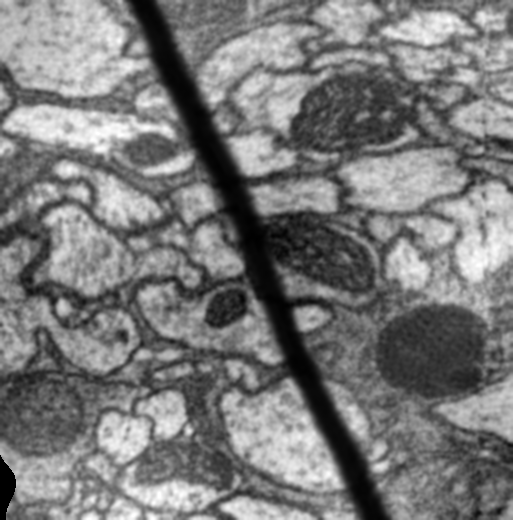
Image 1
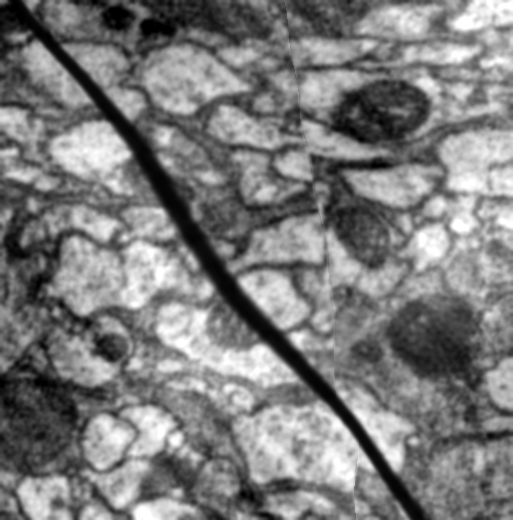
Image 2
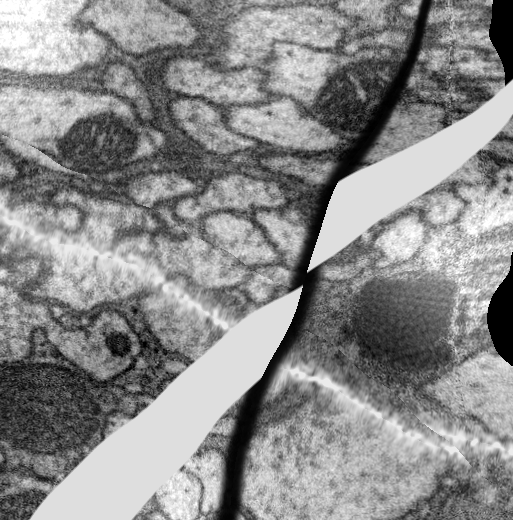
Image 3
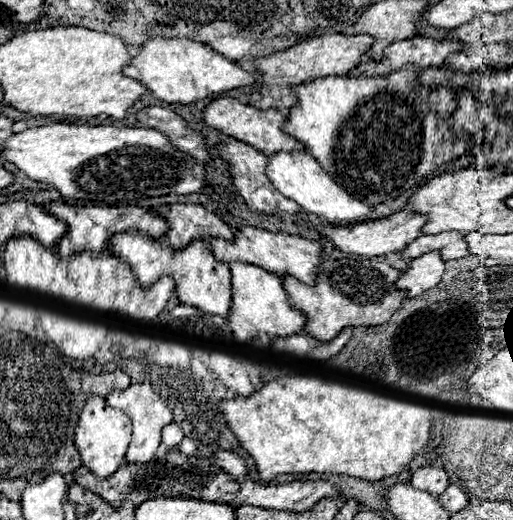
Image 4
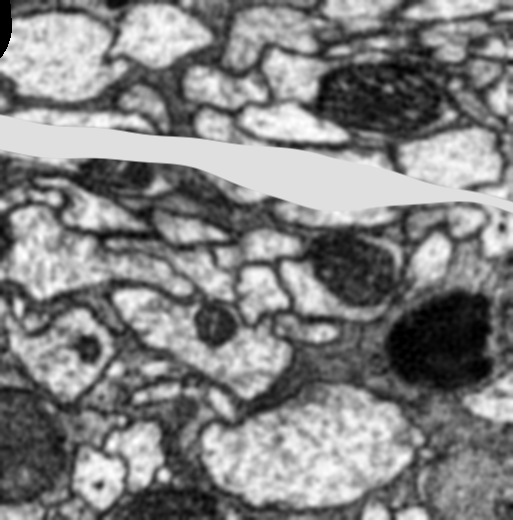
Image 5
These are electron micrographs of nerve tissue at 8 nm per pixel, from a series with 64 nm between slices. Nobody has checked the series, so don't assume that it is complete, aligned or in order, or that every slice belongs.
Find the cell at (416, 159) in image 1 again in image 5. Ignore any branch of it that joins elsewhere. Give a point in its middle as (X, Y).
(457, 159)

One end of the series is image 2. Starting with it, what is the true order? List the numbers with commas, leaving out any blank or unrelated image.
2, 4, 3, 5, 1

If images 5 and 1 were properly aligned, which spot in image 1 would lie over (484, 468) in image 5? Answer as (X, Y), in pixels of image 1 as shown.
(453, 471)

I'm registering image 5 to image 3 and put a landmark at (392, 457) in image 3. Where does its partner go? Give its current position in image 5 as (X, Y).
(383, 432)

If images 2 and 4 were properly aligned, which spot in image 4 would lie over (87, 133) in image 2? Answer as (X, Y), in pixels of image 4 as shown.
(55, 135)

